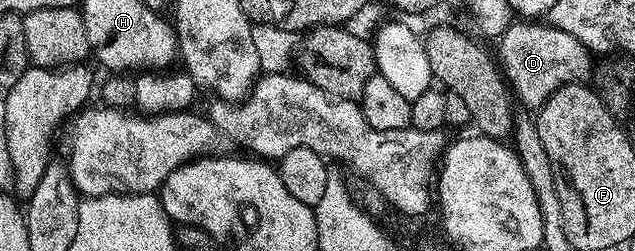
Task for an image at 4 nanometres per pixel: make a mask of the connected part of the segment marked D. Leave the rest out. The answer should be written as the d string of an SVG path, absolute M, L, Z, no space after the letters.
M548 22L510 23L502 31L496 44L496 59L514 97L520 103L522 100L532 110L540 109L547 97L564 84L584 81L592 73L595 63L594 57L584 44Z

